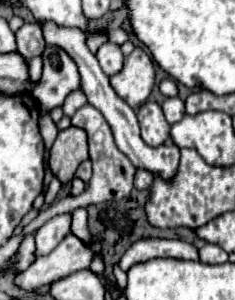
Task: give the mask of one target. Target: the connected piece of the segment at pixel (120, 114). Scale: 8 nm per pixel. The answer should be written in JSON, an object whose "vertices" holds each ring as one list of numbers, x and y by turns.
{"vertices":[[52,22,44,24,42,30,44,30,46,44,60,46,78,64,78,70,80,70,80,76,82,76,82,92,86,94,88,102,102,112,102,116,106,118,106,122,110,124,110,128,114,132,116,146,130,158,130,162,136,168,148,170,150,174,160,176,166,182,174,180,176,170,178,170,178,156,176,156,178,154,178,148,174,144,162,144,162,146,156,146,156,148,144,144,144,140,140,138,140,130,138,130,138,122,136,122,136,112,122,98,118,98,118,94,112,90,112,86,108,82,108,76,100,70,100,64,96,62,96,56,86,48,86,42,84,42,86,36,84,36,84,32,80,32,76,28,60,28,60,26,52,24]]}

